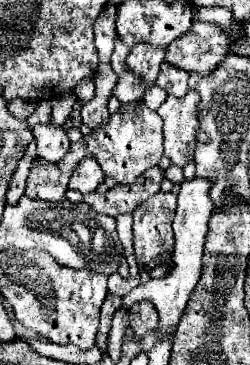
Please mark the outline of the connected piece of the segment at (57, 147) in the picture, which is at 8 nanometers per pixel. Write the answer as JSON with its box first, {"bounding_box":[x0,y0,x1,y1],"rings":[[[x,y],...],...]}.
{"bounding_box":[34,124,70,162],"rings":[[[46,124],[34,126],[34,140],[38,144],[38,156],[48,162],[62,160],[70,146],[64,128],[58,126],[46,126]]]}

